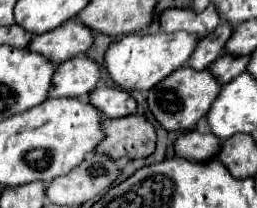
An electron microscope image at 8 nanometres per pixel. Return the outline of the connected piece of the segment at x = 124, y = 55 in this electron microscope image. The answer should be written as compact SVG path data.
M187 32L127 34L107 48L103 66L105 66L107 74L111 76L111 80L117 86L121 86L123 90L127 90L127 92L151 90L165 76L169 76L173 70L185 66L185 62L191 56L191 50L195 48L197 40L199 40L199 36L193 36L193 34L187 34Z

